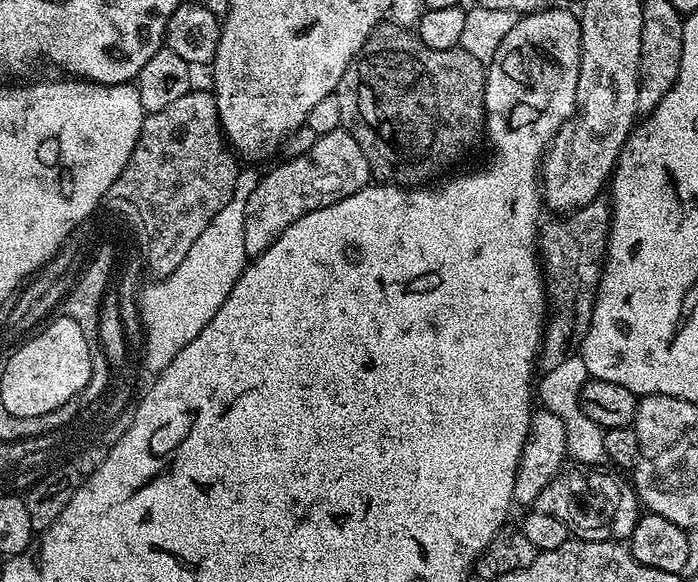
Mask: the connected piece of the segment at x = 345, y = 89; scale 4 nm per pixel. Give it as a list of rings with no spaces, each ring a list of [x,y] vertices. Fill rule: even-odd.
[[[384,22],[377,26],[373,32],[368,35],[368,41],[362,46],[362,50],[346,66],[346,74],[338,82],[334,95],[338,98],[338,103],[342,109],[341,125],[345,132],[351,134],[362,146],[362,154],[366,154],[368,165],[372,167],[373,177],[380,182],[391,182],[397,186],[424,186],[429,183],[428,180],[435,174],[439,168],[444,168],[463,148],[468,148],[476,139],[481,139],[482,125],[484,122],[484,73],[486,66],[474,58],[465,48],[459,46],[450,50],[430,50],[417,38],[415,31],[399,28],[391,22]]]

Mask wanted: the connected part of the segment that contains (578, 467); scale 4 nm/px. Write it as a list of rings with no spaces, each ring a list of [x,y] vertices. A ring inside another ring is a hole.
[[[569,463],[552,479],[546,493],[547,511],[568,525],[577,540],[615,540],[624,542],[631,537],[634,526],[642,515],[642,505],[635,487],[628,484],[615,471],[607,472],[604,466]]]

